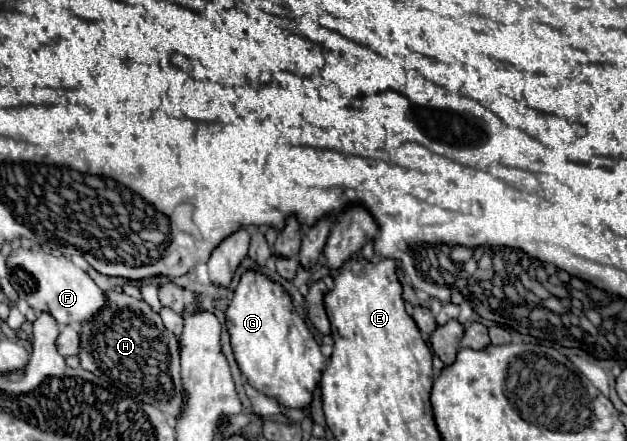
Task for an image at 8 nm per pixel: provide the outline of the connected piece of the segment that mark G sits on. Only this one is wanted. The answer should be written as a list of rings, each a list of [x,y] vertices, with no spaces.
[[[245,270],[233,292],[233,300],[227,306],[225,326],[231,336],[231,348],[233,348],[237,366],[247,376],[247,382],[253,388],[277,398],[279,404],[287,408],[295,408],[295,406],[303,408],[311,404],[311,392],[321,378],[321,364],[325,362],[325,356],[321,354],[319,344],[309,332],[305,320],[297,314],[291,296],[283,290],[279,282],[271,280],[267,274],[259,270]]]

